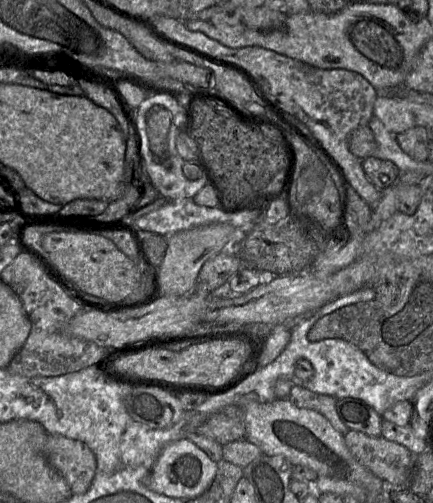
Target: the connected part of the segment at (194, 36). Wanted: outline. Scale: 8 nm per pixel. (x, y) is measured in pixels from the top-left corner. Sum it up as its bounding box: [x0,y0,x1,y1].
[150,16,381,209]

